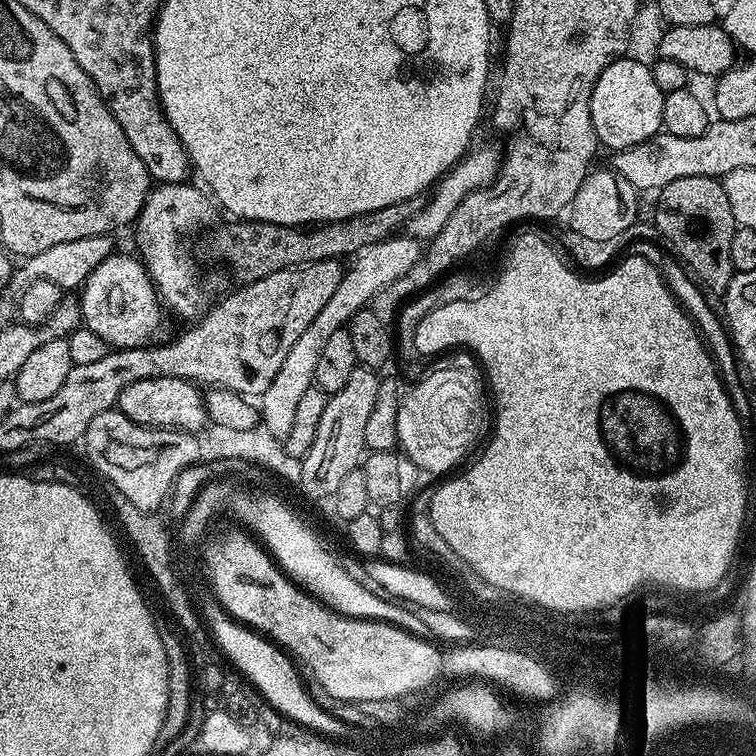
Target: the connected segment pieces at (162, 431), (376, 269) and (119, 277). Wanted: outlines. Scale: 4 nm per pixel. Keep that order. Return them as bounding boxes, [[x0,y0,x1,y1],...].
[[82,410,201,514],[258,234,422,439],[78,254,162,349]]

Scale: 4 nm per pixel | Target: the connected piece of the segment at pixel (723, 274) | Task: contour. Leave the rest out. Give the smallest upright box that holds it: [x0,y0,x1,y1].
[654,176,737,297]

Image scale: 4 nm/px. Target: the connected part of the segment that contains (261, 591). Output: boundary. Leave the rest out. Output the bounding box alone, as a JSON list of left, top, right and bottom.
[206,530,440,702]

